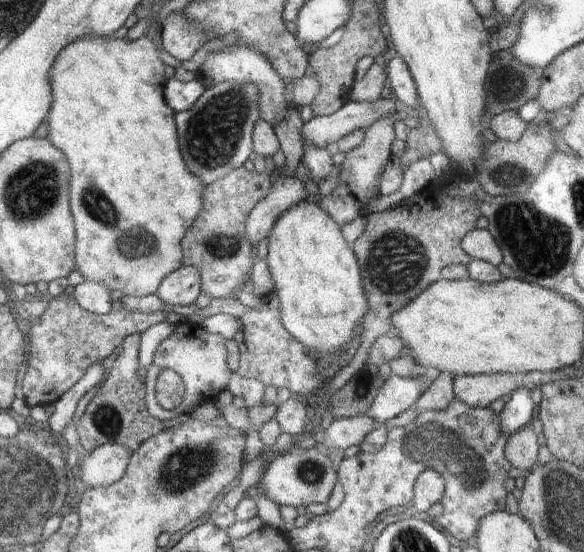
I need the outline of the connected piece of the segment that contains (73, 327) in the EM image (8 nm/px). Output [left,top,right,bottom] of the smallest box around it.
[22,291,165,408]

